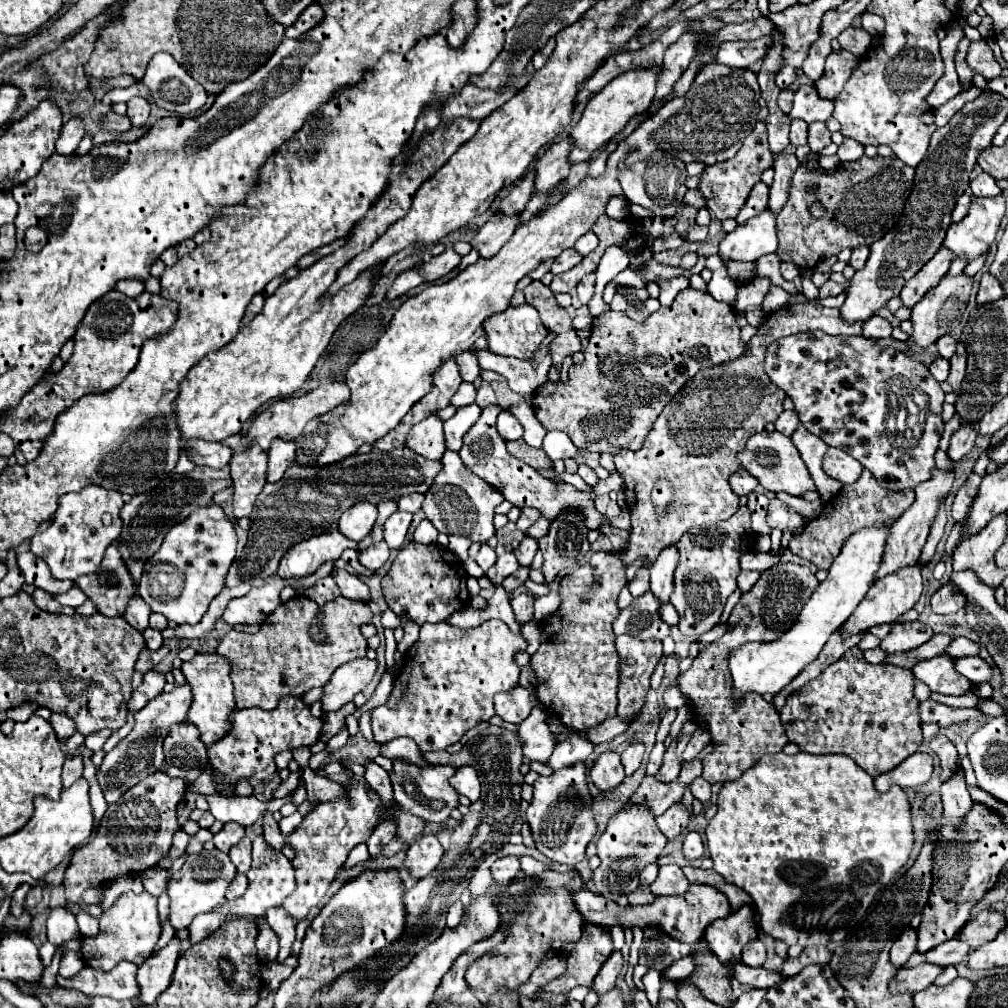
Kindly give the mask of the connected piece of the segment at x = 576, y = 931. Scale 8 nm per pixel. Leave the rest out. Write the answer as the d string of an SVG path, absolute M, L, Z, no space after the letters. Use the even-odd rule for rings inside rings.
M524 877L520 883L510 885L510 897L502 901L502 917L514 917L514 899L516 895L528 895L530 907L514 917L512 929L510 929L510 939L506 939L496 951L486 953L484 957L476 959L468 971L466 971L466 981L472 989L486 993L488 997L496 995L506 987L506 993L512 997L520 997L520 987L528 983L532 971L542 963L544 957L554 957L566 943L574 943L582 937L582 925L584 919L576 911L570 899L570 889L542 889L536 885L536 877ZM566 923L568 923L568 933L566 933ZM564 927L564 931L560 929Z

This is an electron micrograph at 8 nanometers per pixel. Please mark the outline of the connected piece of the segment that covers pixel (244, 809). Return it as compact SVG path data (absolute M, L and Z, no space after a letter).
M293 794L286 799L272 799L272 801L258 801L254 795L250 797L238 797L238 795L210 795L208 805L210 805L210 813L222 821L236 821L242 827L248 827L252 823L256 823L256 819L260 819L264 813L274 813L278 811L286 801L292 799Z

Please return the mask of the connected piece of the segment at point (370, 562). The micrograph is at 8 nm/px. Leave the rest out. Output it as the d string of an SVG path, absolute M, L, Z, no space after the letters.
M384 541L380 543L374 543L370 545L368 549L364 549L360 553L360 563L366 567L366 569L372 569L372 571L378 571L390 557L390 549Z

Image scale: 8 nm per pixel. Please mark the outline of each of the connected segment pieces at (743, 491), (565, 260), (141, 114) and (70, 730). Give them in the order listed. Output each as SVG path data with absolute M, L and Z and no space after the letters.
M738 469L734 475L732 475L732 481L730 481L732 489L736 495L748 495L750 491L754 491L758 487L758 479L754 475L750 475L748 471L744 469Z
M564 249L556 259L554 259L554 263L552 263L552 273L554 275L558 275L558 273L564 273L566 269L572 269L576 263L580 263L582 261L582 255L576 251L576 249Z
M132 97L126 105L128 105L128 113L126 115L132 119L132 125L134 127L144 125L146 119L148 119L148 115L150 115L148 101L144 97Z
M54 713L54 715L50 717L50 723L52 723L52 727L54 727L54 731L56 731L56 735L58 735L60 741L64 741L64 739L68 739L70 735L76 733L74 721L72 721L70 717L66 717L66 715Z

